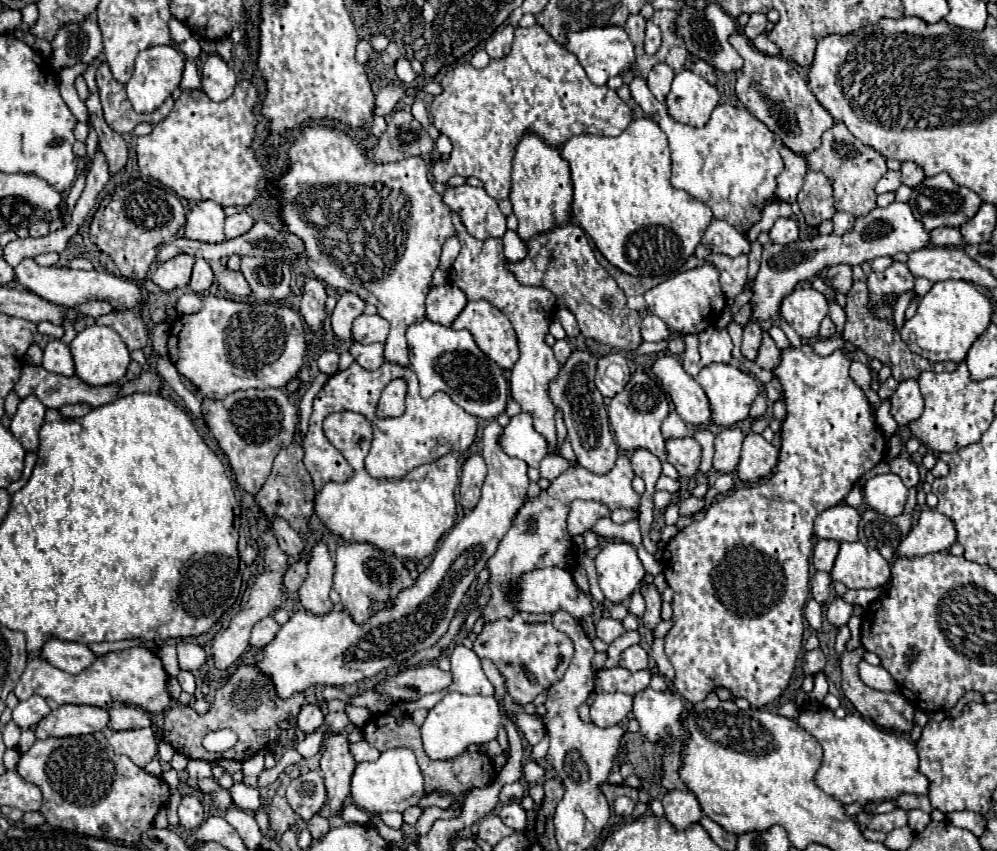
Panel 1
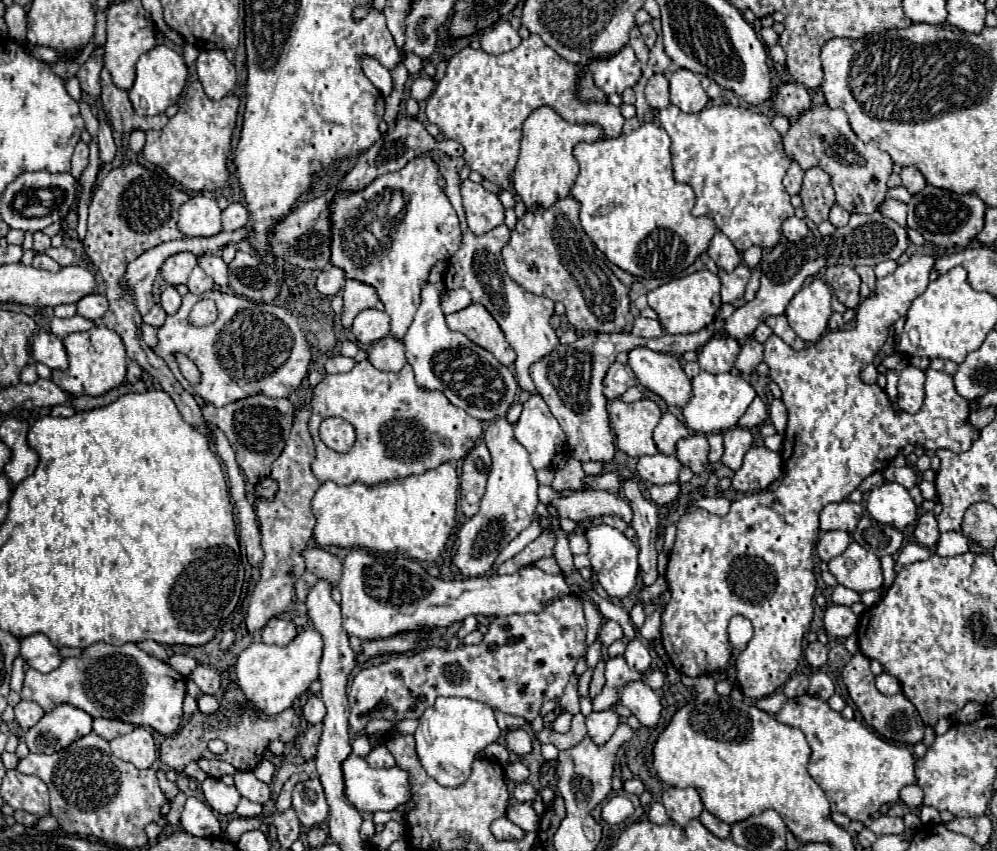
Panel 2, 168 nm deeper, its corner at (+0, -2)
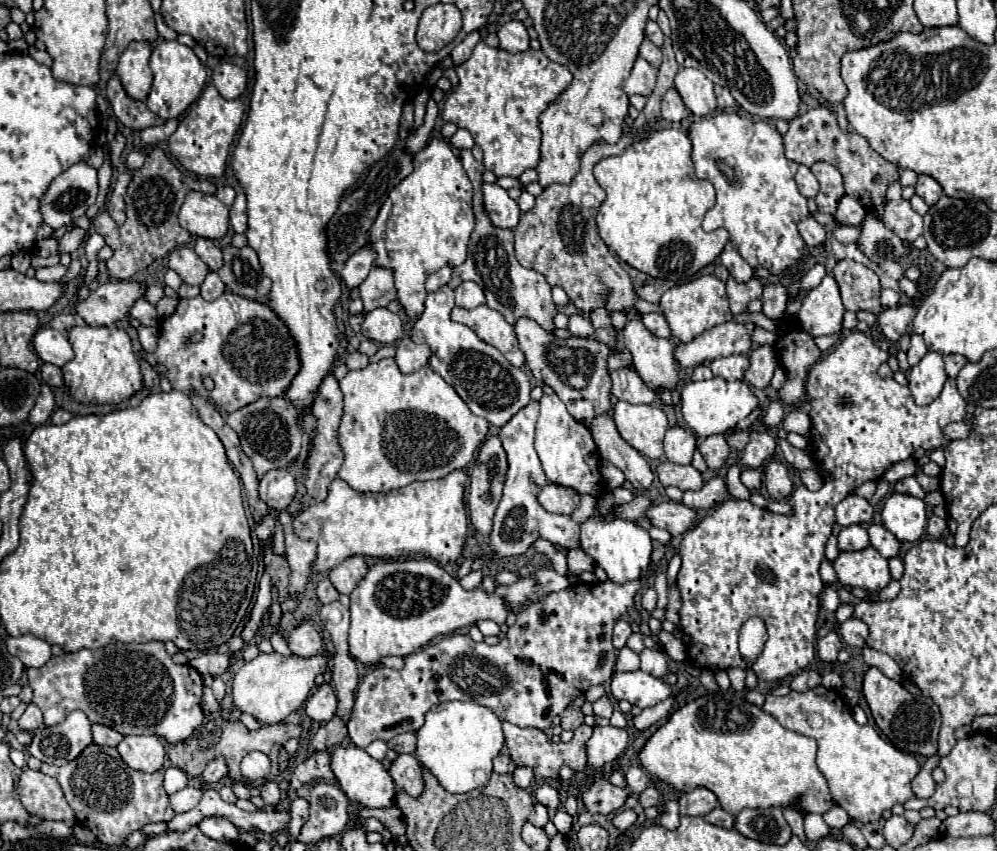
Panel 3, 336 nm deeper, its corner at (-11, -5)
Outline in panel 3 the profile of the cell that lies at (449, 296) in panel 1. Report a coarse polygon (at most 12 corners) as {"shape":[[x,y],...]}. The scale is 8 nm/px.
{"shape":[[475,282],[455,288],[457,306],[471,310],[485,304]]}

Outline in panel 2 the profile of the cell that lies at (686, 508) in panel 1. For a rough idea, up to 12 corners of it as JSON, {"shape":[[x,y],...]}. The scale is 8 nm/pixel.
{"shape":[[752,447],[732,489],[756,493],[782,475],[780,455]]}

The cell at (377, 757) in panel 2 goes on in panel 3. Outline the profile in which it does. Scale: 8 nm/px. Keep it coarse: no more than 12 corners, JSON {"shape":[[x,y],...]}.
{"shape":[[399,754],[389,768],[397,788],[419,796],[421,766],[413,754]]}

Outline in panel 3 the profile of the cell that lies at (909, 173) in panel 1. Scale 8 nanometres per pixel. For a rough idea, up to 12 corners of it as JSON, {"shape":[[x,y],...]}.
{"shape":[[919,174],[915,190],[929,206],[943,194],[939,182]]}

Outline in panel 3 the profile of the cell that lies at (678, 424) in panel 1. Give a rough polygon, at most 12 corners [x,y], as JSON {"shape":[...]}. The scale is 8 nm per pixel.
{"shape":[[685,426],[665,434],[665,456],[691,464],[697,436]]}

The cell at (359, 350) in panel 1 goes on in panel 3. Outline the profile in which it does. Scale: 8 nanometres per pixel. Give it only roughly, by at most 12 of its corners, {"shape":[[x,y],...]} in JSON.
{"shape":[[409,336],[397,342],[395,362],[403,374],[423,368],[431,350]]}

